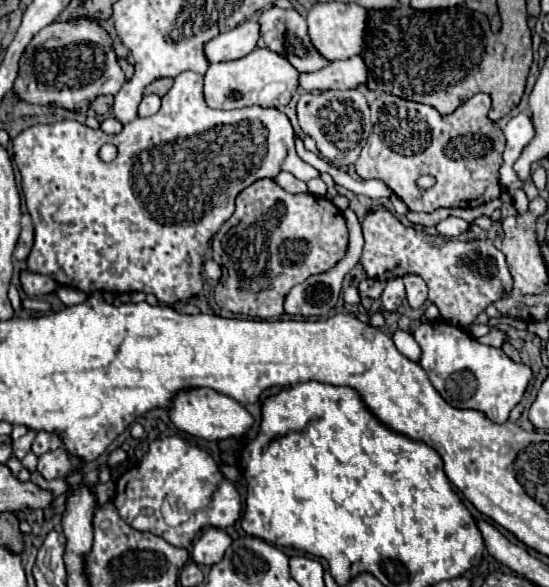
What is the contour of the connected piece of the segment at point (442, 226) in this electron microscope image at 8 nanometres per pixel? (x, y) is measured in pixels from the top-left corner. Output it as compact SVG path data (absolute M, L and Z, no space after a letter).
M446 217L444 221L440 221L436 225L436 229L442 237L458 237L460 233L464 233L468 229L468 223L458 217Z

